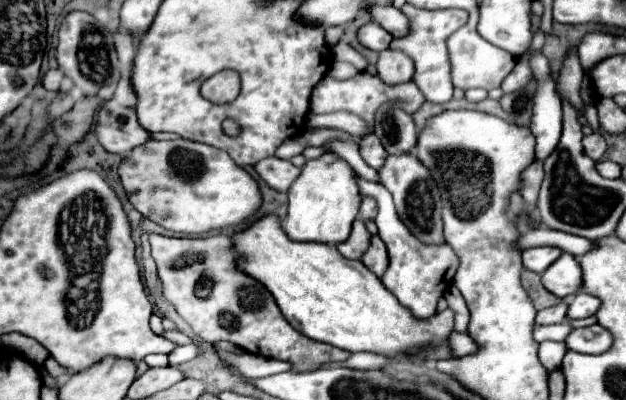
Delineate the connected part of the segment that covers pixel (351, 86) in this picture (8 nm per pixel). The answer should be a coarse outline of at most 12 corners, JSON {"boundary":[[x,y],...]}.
{"boundary":[[370,72],[324,76],[310,98],[312,114],[346,110],[374,128],[388,100],[414,114],[426,98],[414,80],[388,86]]}

